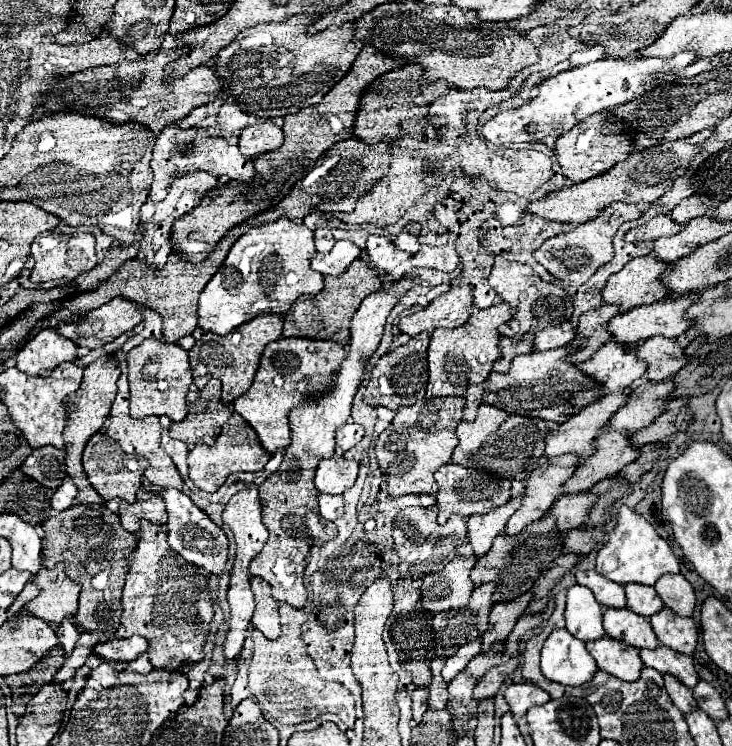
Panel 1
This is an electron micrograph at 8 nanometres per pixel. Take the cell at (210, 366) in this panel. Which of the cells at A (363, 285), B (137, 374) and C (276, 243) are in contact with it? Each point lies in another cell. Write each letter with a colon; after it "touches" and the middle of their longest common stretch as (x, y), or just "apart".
A: touches (283, 326)
B: touches (191, 368)
C: touches (244, 323)

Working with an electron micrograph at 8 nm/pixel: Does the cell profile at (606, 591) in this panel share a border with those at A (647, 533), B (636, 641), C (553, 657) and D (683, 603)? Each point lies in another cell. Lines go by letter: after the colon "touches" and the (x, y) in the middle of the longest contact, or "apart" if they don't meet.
A: touches (608, 578)
B: touches (615, 609)
C: apart
D: apart

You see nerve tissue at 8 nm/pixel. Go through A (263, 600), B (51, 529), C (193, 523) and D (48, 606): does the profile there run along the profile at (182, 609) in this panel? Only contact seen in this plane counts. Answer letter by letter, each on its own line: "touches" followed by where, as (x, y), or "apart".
A: apart
B: touches (125, 578)
C: touches (176, 550)
D: apart

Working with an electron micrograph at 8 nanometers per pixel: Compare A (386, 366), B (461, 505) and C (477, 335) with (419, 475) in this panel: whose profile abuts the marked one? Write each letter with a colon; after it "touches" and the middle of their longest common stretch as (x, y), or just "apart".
A: touches (412, 405)
B: touches (434, 477)
C: touches (444, 396)

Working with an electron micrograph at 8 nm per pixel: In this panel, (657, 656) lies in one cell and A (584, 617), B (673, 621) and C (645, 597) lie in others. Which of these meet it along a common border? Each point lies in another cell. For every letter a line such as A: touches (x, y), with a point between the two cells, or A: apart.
A: apart
B: touches (675, 651)
C: apart

